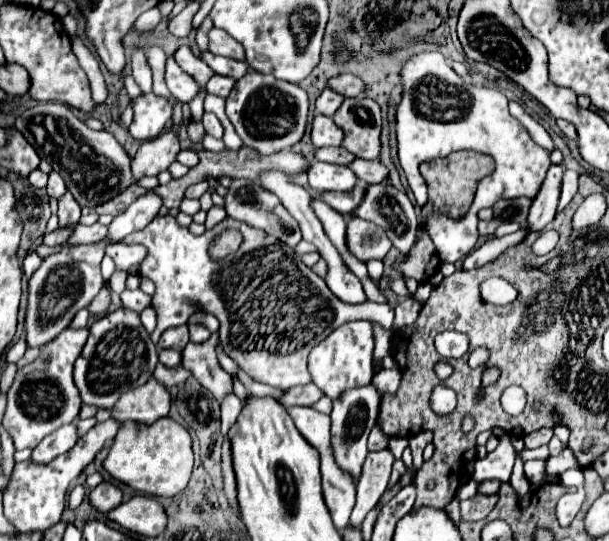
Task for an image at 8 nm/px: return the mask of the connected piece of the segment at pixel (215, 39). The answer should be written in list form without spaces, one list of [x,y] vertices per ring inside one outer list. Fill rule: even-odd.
[[[212,29],[208,33],[208,37],[210,37],[210,51],[212,53],[222,55],[222,57],[230,57],[236,61],[244,61],[244,47],[236,39],[232,39],[226,31]]]

